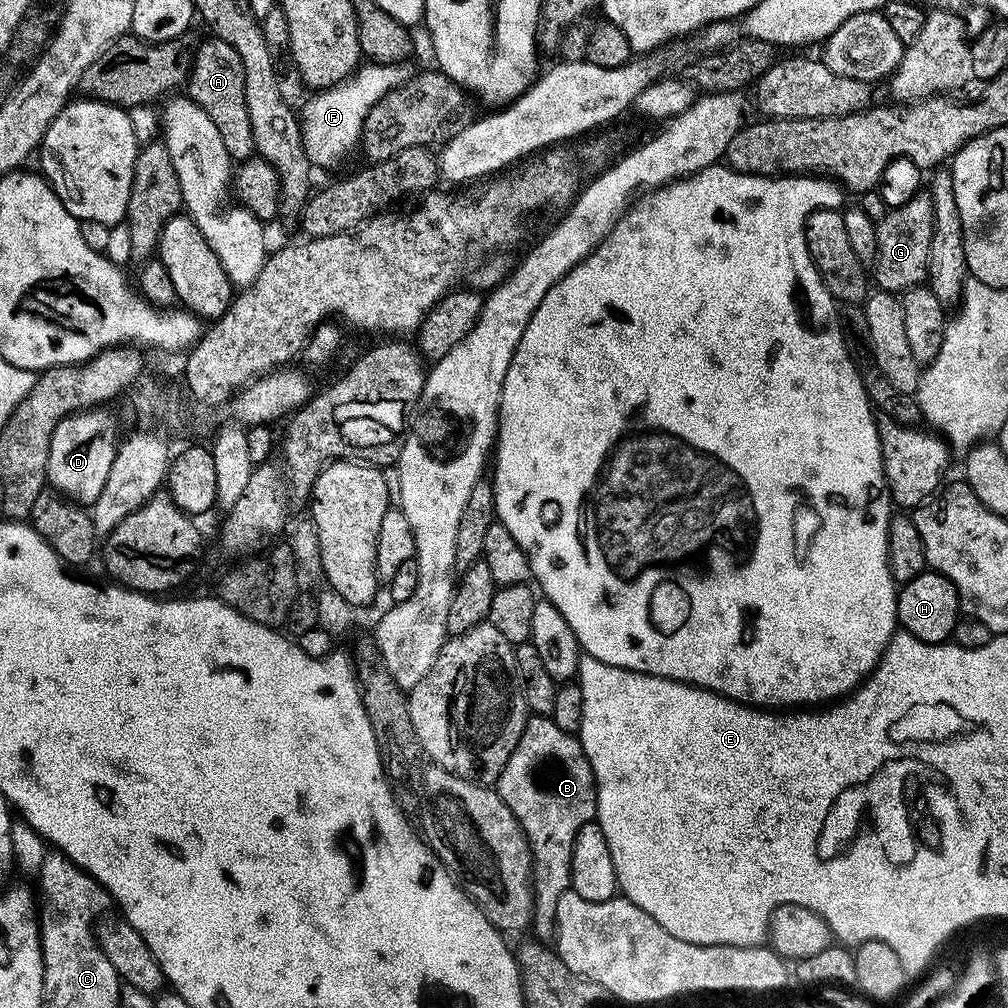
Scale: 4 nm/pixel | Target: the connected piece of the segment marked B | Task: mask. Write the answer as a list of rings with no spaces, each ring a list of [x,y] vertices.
[[[533,715],[522,730],[522,738],[518,738],[518,746],[514,746],[514,754],[506,762],[500,779],[494,785],[502,802],[510,806],[514,818],[520,824],[528,846],[532,849],[532,882],[534,899],[532,901],[531,931],[536,931],[537,937],[551,937],[556,931],[556,911],[558,898],[569,891],[572,882],[572,851],[574,838],[578,838],[578,830],[584,824],[596,820],[596,779],[592,773],[590,762],[584,753],[584,747],[573,733],[558,730],[551,718]]]

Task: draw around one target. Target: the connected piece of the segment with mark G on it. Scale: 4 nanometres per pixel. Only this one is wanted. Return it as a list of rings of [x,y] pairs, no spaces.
[[[922,190],[910,198],[906,206],[889,208],[888,213],[876,225],[876,259],[870,268],[875,287],[879,291],[903,294],[927,281],[930,238],[933,232],[934,206],[927,191]]]

